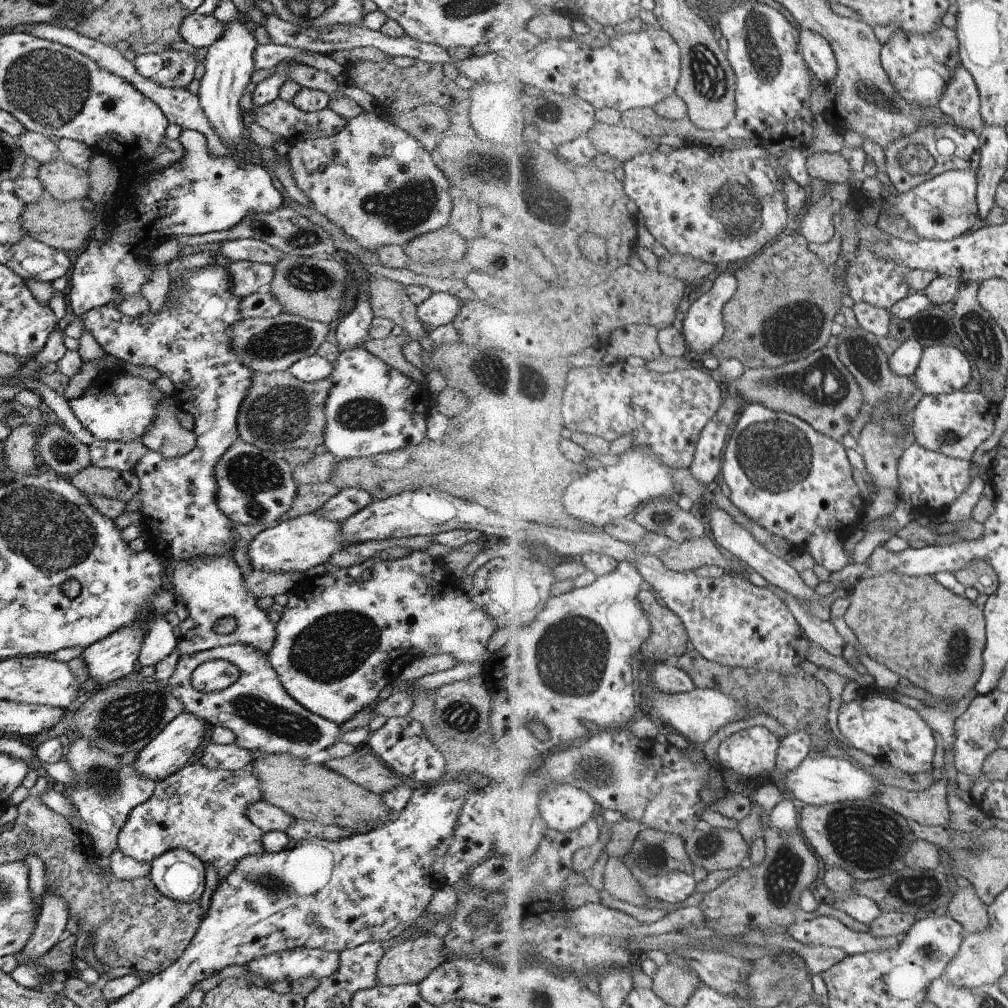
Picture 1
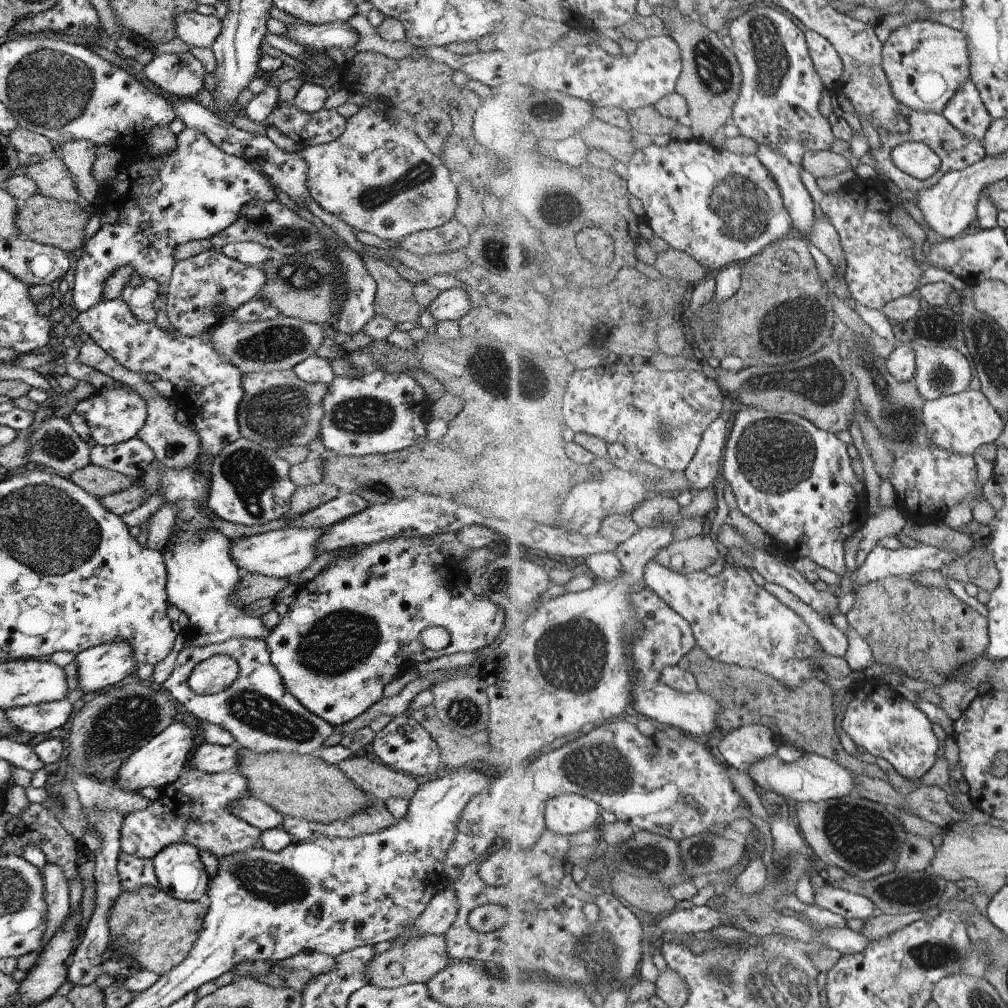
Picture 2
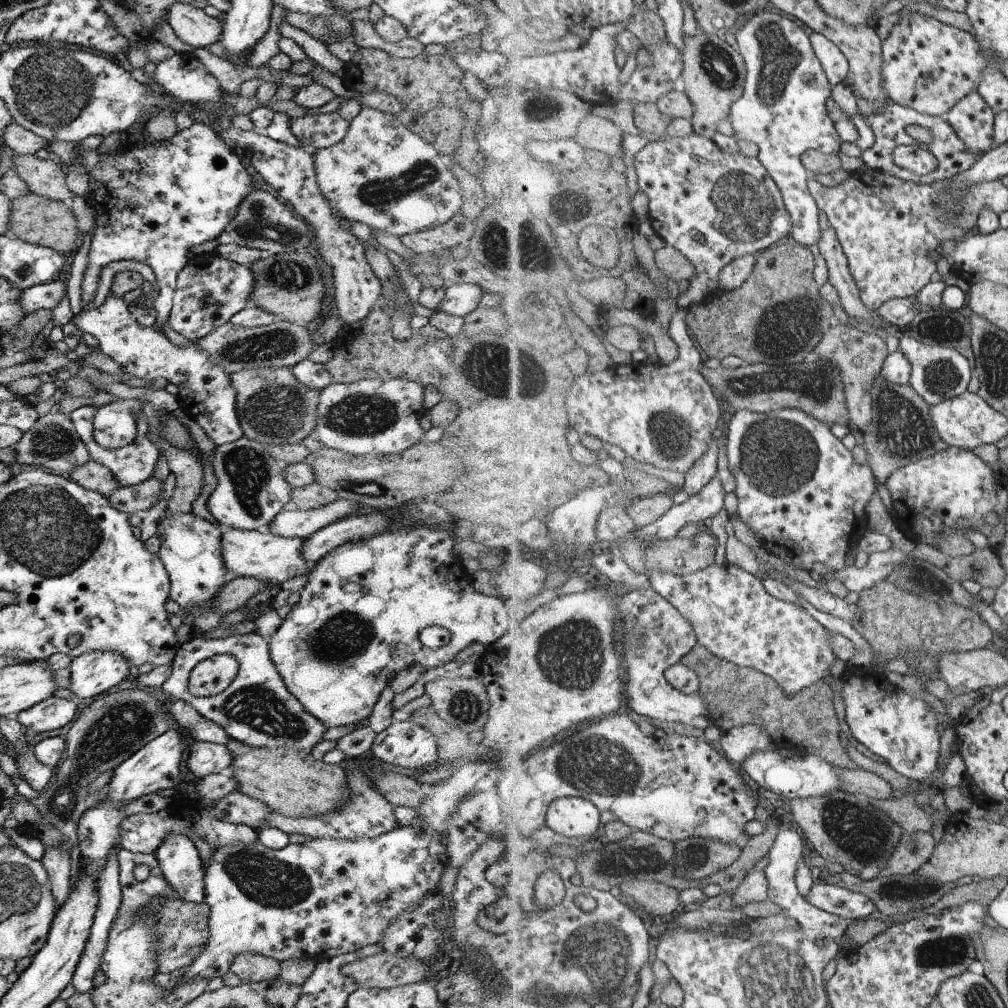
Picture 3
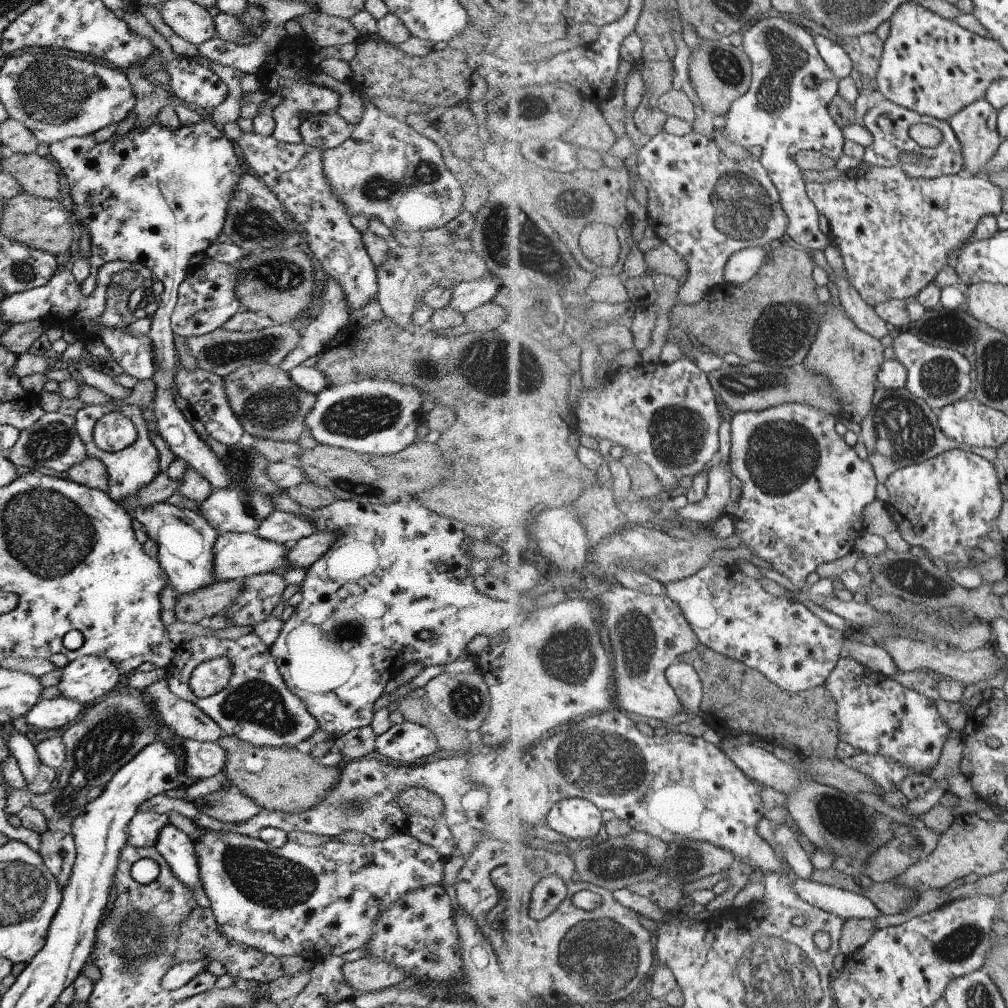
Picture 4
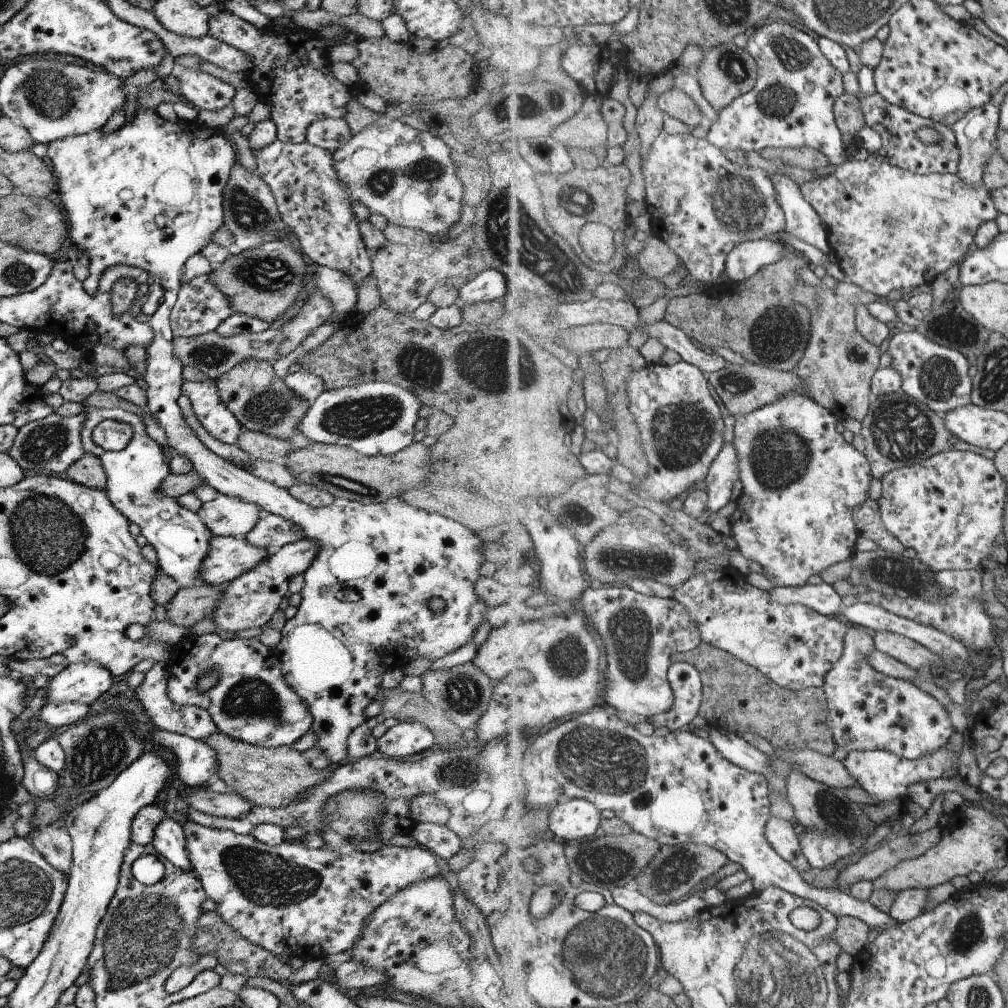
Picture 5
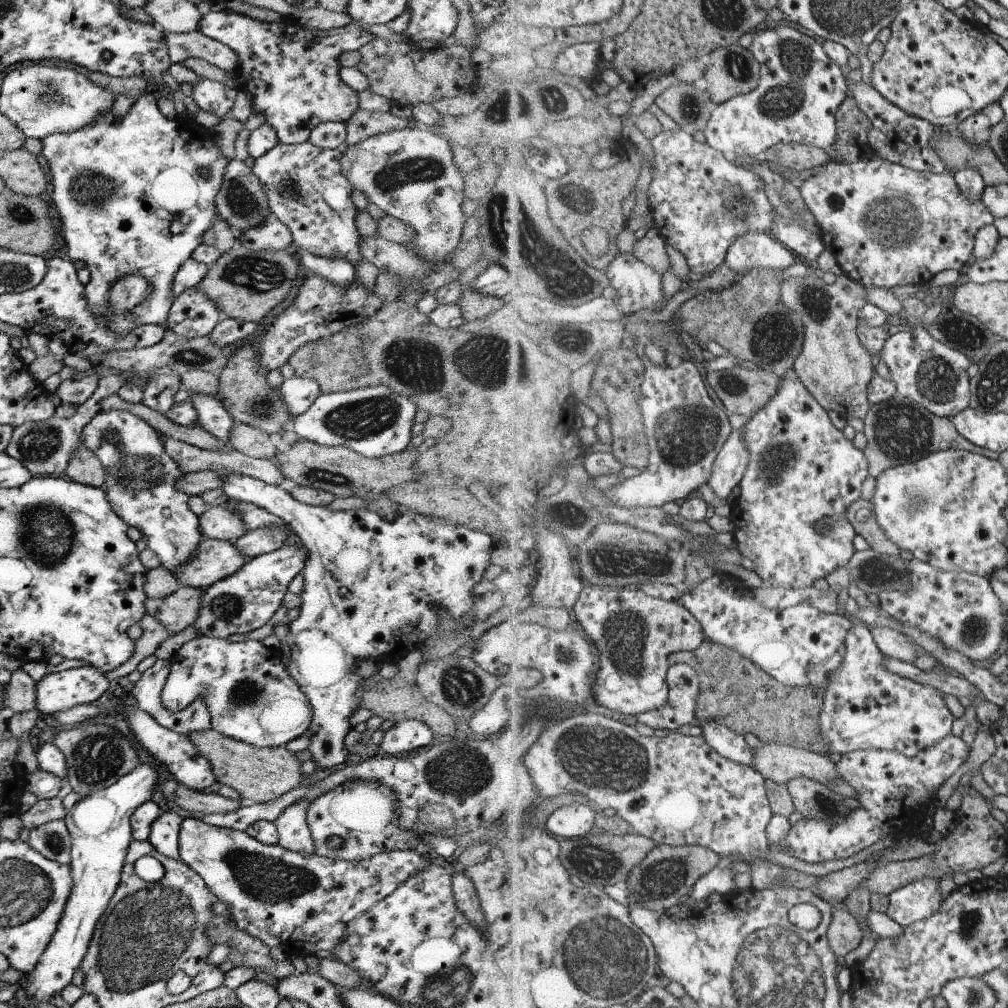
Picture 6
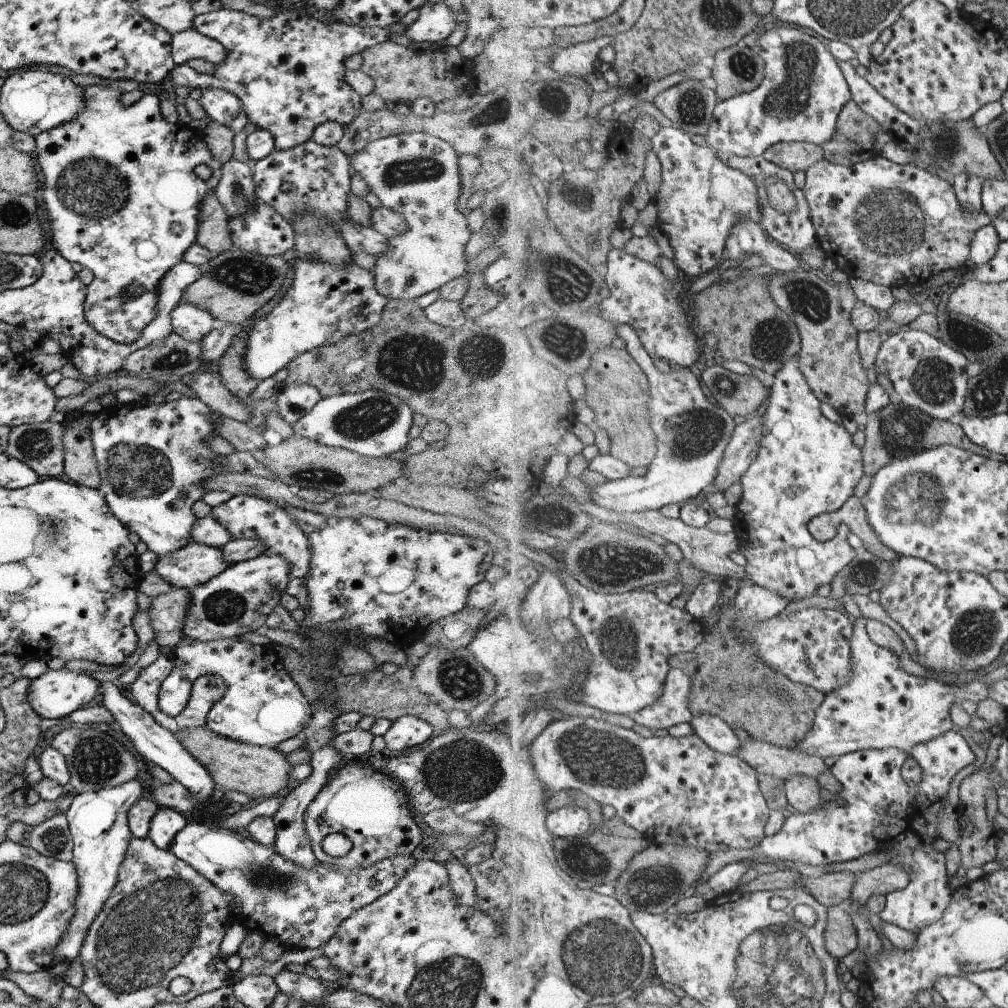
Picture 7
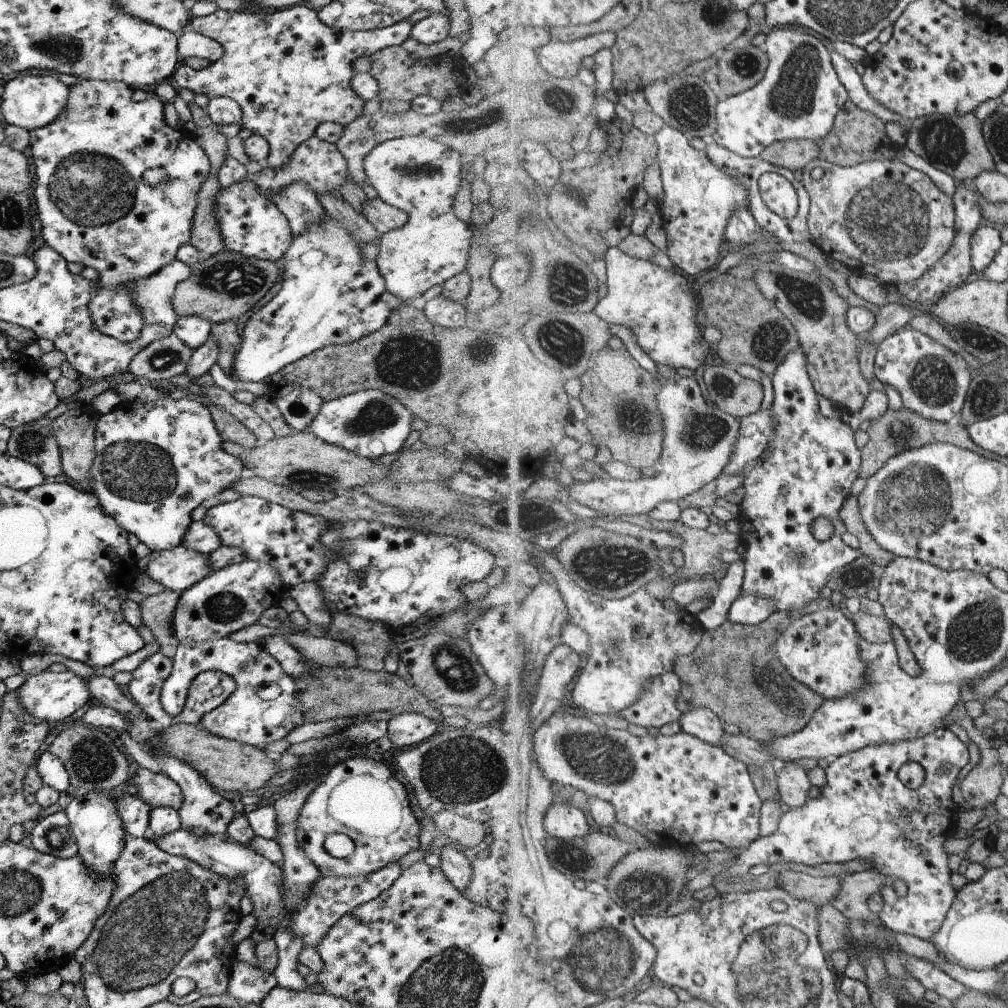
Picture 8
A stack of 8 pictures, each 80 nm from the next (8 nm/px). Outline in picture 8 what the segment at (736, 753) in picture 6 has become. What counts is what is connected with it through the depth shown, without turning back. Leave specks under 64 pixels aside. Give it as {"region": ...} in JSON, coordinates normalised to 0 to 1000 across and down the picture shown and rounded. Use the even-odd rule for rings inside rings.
{"region":[[[689,701],[675,710],[676,723],[699,736],[715,739],[719,726],[713,710],[703,702]]]}

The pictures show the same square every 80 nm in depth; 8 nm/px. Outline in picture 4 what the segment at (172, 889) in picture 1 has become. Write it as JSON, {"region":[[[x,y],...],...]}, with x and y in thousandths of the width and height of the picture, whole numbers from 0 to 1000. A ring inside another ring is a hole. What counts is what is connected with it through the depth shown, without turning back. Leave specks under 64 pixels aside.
{"region":[[[166,816],[159,821],[153,840],[164,852],[176,873],[190,885],[195,899],[207,900],[208,895],[197,873],[194,849],[188,830],[170,816]]]}

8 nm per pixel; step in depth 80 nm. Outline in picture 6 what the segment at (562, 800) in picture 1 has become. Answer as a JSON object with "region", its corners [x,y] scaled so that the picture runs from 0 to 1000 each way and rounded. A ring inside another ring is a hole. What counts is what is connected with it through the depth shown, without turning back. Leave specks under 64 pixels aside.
{"region":[[[579,798],[554,801],[544,812],[542,819],[550,830],[570,832],[580,830],[591,818],[593,802]]]}

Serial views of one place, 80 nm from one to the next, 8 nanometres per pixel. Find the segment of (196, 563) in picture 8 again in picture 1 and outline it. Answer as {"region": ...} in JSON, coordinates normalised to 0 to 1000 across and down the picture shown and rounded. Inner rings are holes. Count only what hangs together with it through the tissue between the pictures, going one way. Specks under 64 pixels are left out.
{"region":[[[313,508],[297,511],[295,514],[279,517],[269,523],[254,530],[245,542],[245,554],[249,564],[261,566],[264,568],[280,567],[301,567],[306,563],[311,563],[314,560],[319,561],[320,557],[330,548],[337,546],[340,542],[354,539],[342,539],[337,531],[336,519],[327,517],[321,513],[315,513]]]}

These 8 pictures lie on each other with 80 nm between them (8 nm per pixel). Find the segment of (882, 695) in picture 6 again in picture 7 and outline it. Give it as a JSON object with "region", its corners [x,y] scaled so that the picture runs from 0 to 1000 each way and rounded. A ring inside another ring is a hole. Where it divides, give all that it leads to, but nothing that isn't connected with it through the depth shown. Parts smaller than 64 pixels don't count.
{"region":[[[859,613],[847,618],[845,674],[819,690],[808,721],[785,744],[813,752],[861,743],[893,742],[908,749],[908,741],[943,725],[943,700],[950,697],[941,677],[902,669],[887,645],[871,640],[861,628]]]}

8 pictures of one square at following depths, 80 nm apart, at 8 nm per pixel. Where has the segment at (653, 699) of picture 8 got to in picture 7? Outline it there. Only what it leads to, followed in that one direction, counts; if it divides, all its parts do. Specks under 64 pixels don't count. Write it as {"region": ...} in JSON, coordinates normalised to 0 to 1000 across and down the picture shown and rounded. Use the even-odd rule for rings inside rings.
{"region":[[[666,664],[655,693],[625,711],[630,717],[641,720],[647,726],[666,722],[676,716],[684,717],[688,712],[684,704],[684,687],[686,673],[682,667]]]}

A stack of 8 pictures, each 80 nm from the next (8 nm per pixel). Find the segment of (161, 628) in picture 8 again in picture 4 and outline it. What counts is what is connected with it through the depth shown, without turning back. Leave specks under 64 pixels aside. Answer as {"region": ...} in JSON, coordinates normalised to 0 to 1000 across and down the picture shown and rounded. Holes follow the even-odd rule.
{"region":[[[240,575],[211,576],[190,588],[177,590],[172,607],[175,615],[195,618],[199,613],[207,613],[221,607],[236,590]]]}

